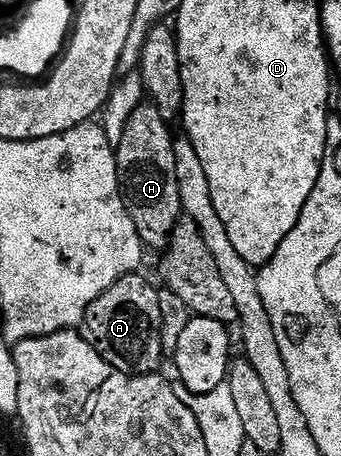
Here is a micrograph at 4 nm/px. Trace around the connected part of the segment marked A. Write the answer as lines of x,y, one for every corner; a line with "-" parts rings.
141,272
128,274
115,284
111,284
111,288
107,288
107,292
103,292
103,296
99,296
99,300
91,304
91,308
87,308
79,327
83,340
87,340
87,344
91,344
91,348
95,348
95,352
99,352
99,356
103,356
107,364
111,364
111,368
124,374
156,374
162,369
160,367
163,351
158,287
152,286
143,275
144,273

